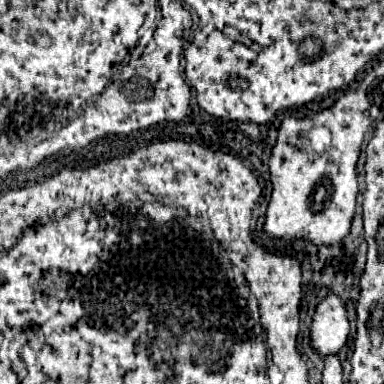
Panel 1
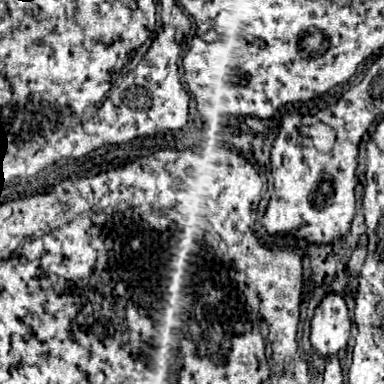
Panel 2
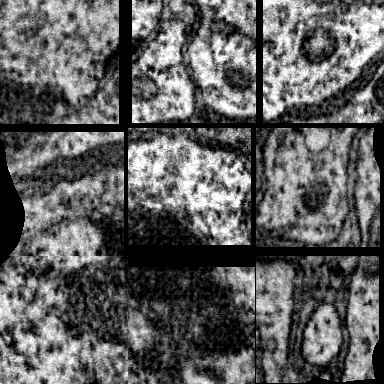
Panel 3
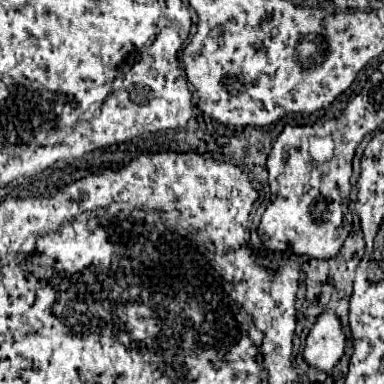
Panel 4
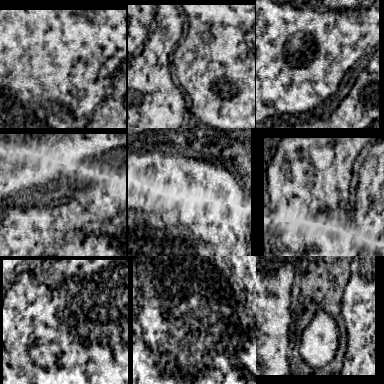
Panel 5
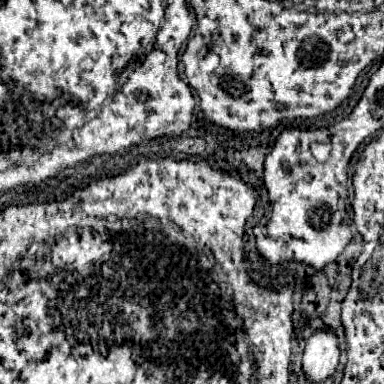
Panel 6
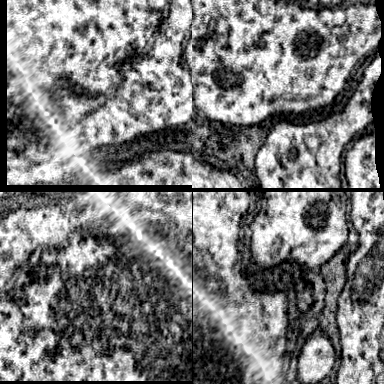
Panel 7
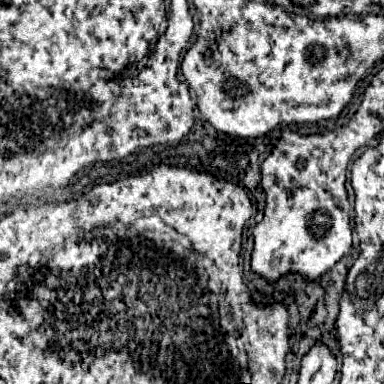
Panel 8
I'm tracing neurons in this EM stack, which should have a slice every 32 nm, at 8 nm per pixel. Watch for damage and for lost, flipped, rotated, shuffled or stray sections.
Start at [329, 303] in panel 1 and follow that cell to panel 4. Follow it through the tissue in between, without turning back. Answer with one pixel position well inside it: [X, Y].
[326, 343]

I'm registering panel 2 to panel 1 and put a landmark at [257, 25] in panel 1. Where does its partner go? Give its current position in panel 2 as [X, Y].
[258, 18]

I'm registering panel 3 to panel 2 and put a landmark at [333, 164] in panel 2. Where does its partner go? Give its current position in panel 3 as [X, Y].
[326, 162]

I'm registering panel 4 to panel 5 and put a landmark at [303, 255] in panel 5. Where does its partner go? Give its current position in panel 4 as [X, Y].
[289, 244]

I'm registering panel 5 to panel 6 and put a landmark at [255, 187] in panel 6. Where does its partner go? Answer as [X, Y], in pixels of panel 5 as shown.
[243, 185]

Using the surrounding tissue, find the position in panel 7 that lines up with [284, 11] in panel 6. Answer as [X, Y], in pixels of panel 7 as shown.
[277, 2]

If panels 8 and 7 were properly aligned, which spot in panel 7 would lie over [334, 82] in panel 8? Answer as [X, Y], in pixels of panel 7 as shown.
[327, 73]

